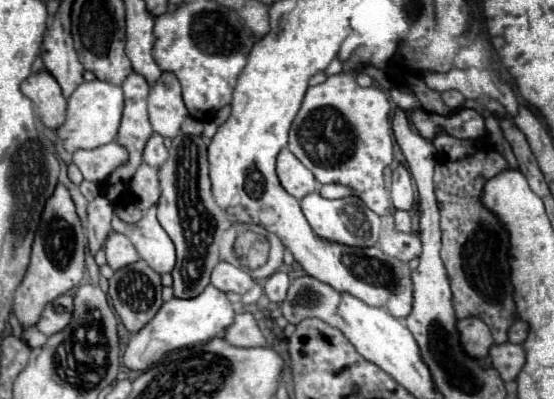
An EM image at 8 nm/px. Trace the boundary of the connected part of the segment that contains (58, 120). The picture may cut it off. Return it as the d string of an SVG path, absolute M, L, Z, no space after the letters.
M35 73L21 83L21 91L29 97L35 105L35 113L39 115L41 123L49 129L59 129L65 123L65 109L67 101L61 95L61 87L57 81L47 73Z

